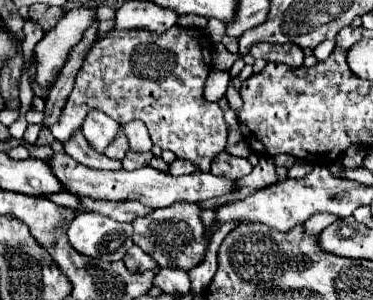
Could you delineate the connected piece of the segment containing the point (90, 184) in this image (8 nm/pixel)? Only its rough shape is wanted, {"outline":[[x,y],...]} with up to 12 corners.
{"outline":[[67,152],[47,162],[67,192],[95,200],[139,200],[151,208],[237,190],[197,172],[149,166],[93,170]]}

